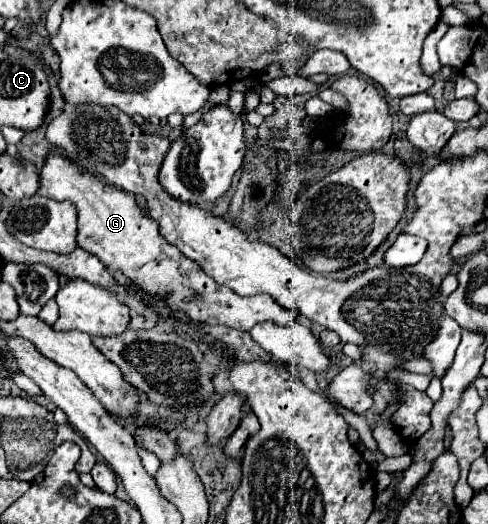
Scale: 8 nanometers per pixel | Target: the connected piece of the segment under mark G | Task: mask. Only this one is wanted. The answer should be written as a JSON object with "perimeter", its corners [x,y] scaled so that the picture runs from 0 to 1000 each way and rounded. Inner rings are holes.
{"perimeter":[[[119,296],[94,300],[82,326],[82,368],[102,380],[143,384],[160,399],[160,468],[189,487],[197,487],[225,521],[246,517],[279,548],[303,563],[336,567],[344,586],[377,594],[402,616],[422,620],[463,620],[496,632],[512,632],[520,620],[557,613],[566,620],[594,620],[607,609],[598,590],[570,582],[549,559],[520,567],[492,567],[475,552],[447,544],[434,529],[414,521],[398,498],[373,490],[357,468],[332,460],[324,433],[291,399],[283,399],[279,380],[266,368],[250,368],[230,353],[217,353],[205,338],[168,334],[143,307]]]}

